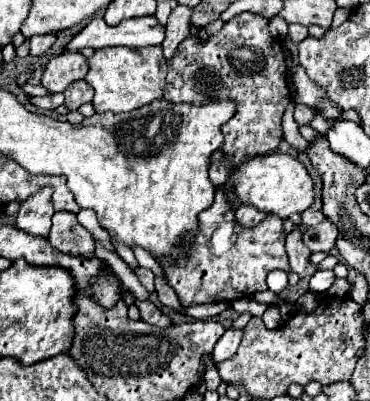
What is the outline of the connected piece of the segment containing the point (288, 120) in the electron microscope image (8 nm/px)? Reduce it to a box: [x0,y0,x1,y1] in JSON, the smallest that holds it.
[282,101,309,152]

